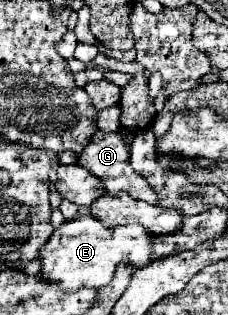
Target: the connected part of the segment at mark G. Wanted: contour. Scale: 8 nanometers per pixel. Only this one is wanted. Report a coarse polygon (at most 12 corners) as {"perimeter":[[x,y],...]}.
{"perimeter":[[95,129],[79,161],[107,193],[157,205],[119,131]]}

